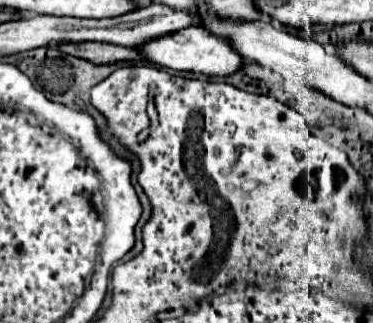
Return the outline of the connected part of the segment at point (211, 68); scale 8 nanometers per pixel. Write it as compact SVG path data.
M188 26L188 28L182 28L180 32L170 32L170 36L158 36L156 40L152 38L152 40L136 46L136 50L148 62L168 66L172 70L198 72L204 76L228 76L242 66L242 56L238 52L232 52L232 48L228 48L224 44L224 40L204 32L200 26Z

